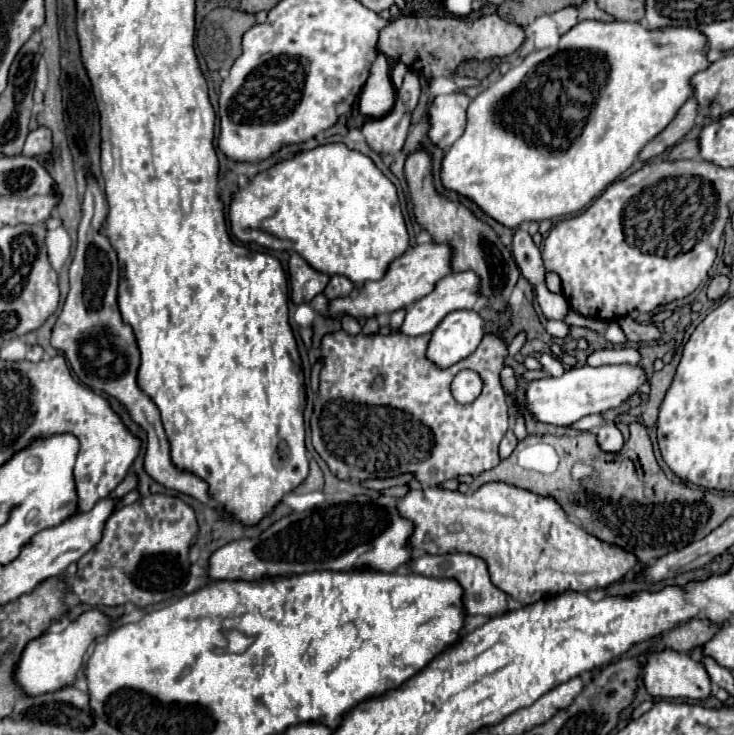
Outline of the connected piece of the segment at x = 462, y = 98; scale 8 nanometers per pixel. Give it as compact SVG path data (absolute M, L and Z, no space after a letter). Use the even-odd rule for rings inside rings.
M461 92L437 96L427 108L429 142L441 150L447 150L465 130L465 110L469 98Z

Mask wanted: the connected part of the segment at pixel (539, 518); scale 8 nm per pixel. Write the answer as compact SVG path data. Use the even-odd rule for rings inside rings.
M505 482L483 484L473 494L461 494L443 488L411 490L399 502L399 512L403 518L415 522L415 532L409 540L413 550L427 554L467 552L479 556L487 562L491 582L521 604L533 604L547 594L561 594L565 590L587 592L597 588L609 588L621 582L629 572L643 568L631 552L625 552L625 548L617 544L607 544L571 522L553 498L543 498Z

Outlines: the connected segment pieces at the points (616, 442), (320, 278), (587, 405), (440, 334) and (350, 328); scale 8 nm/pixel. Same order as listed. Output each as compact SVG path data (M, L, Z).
M605 424L597 430L597 444L603 452L619 452L623 448L625 440L615 424Z
M291 254L289 258L289 280L293 304L311 302L329 284L329 276L311 268L299 254Z
M627 364L601 366L601 368L579 366L579 368L567 370L559 378L547 376L547 378L529 382L525 390L525 408L539 422L569 426L587 414L599 414L599 412L607 412L609 408L621 406L629 396L635 394L639 384L643 384L645 380L647 376L641 368L627 366Z
M473 310L449 312L431 332L427 358L437 368L449 368L475 352L483 338L483 320Z
M343 316L343 318L341 318L341 327L350 335L357 335L362 331L358 320L351 316Z

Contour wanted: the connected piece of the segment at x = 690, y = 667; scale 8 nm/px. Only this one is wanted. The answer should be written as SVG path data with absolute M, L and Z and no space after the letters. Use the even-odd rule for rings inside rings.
M663 650L649 656L643 668L643 684L647 692L655 698L691 698L691 700L705 700L711 696L711 680L705 672L705 666L689 654Z

